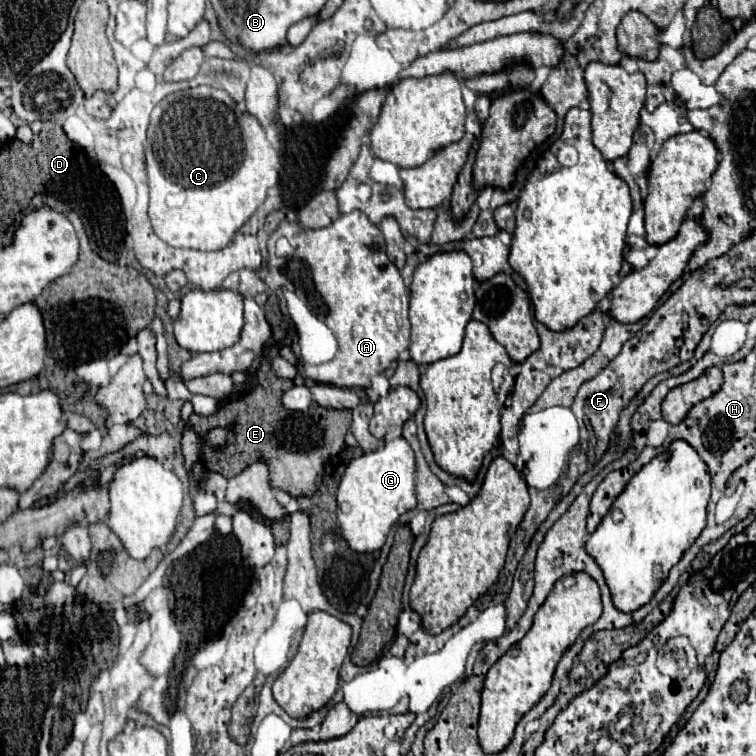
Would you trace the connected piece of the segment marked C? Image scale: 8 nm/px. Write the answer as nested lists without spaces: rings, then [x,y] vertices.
[[[196,86],[174,92],[152,110],[148,126],[146,174],[148,186],[152,188],[148,208],[152,228],[158,238],[176,248],[220,250],[232,242],[236,230],[266,200],[268,188],[278,184],[278,168],[278,152],[266,140],[264,128],[252,114],[234,112],[234,100],[226,90]]]

